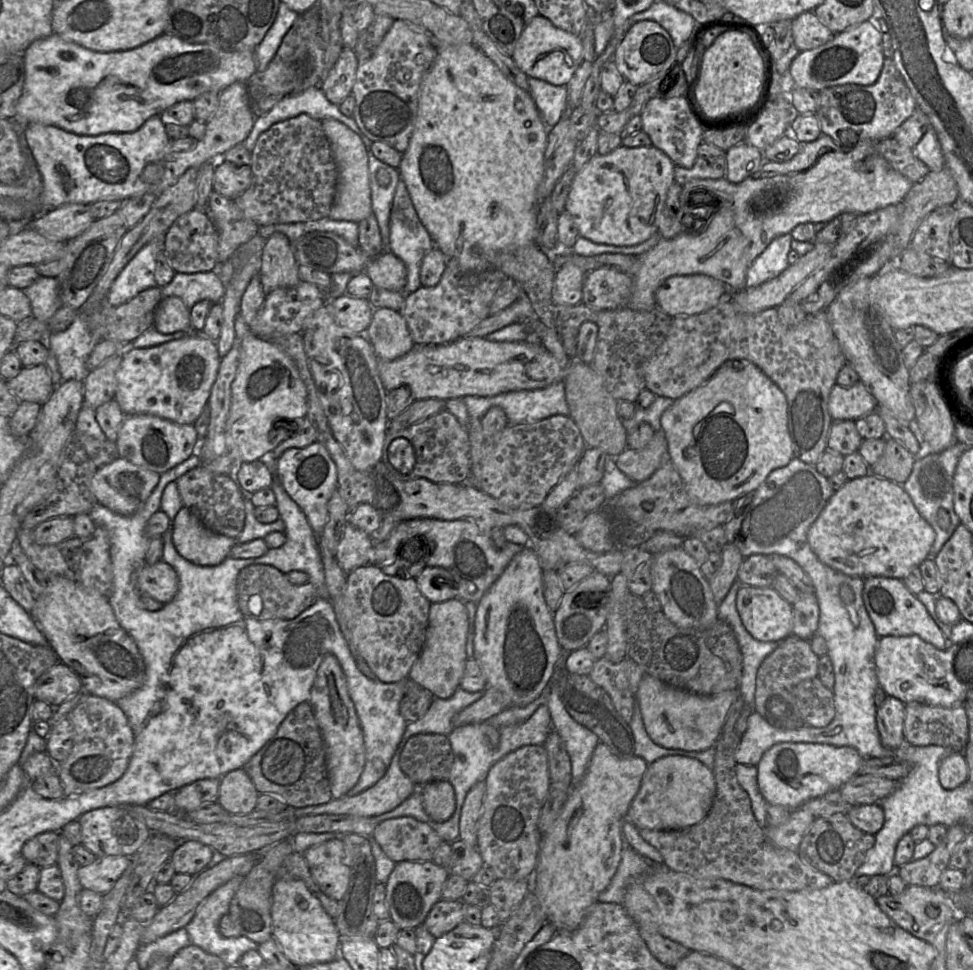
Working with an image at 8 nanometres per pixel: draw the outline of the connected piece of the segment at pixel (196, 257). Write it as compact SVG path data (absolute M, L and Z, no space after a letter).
M194 208L180 216L164 235L164 251L176 273L213 272L218 265L218 231L206 212Z

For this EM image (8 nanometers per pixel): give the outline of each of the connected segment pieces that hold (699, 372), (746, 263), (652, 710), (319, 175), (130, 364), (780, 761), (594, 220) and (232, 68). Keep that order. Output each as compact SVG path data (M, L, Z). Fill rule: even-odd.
M730 300L700 314L672 318L672 324L663 344L642 364L646 389L656 396L676 400L705 383L727 361L748 361L757 366L784 393L787 400L788 431L793 455L806 464L816 465L827 450L832 418L828 400L840 369L846 364L845 356L832 331L826 311L807 316L797 327L783 325L777 308L756 314L740 312Z
M821 134L821 136L813 142L801 144L800 150L798 153L789 161L784 163L775 163L775 162L767 162L765 161L762 165L761 169L746 178L744 181L738 184L732 184L725 178L720 179L694 179L686 183L680 194L680 206L683 211L689 209L689 201L688 196L689 192L694 188L706 189L711 192L705 194L705 204L704 208L707 209L706 213L701 216L697 216L697 219L705 222L704 228L698 233L690 233L690 232L682 232L677 235L675 238L665 240L661 239L659 243L648 250L647 252L637 256L638 260L635 264L635 273L633 275L633 291L627 307L632 310L638 311L650 311L657 308L655 294L657 289L663 284L665 280L673 276L681 276L681 275L708 275L717 280L723 282L732 292L737 292L744 290L746 288L746 277L747 271L749 267L752 265L754 260L767 248L767 246L771 243L773 239L778 236L784 234L790 234L792 230L804 223L827 223L833 218L837 217L843 213L853 213L853 214L868 214L875 212L879 209L883 209L890 205L896 205L904 199L906 194L909 192L911 187L913 186L913 182L911 182L908 178L897 172L877 151L876 151L876 141L871 139L861 139L855 145L849 147L843 147L838 145L831 137L827 135ZM713 204L714 207L718 206L718 209L715 213L713 213Z
M644 673L638 686L637 700L645 730L657 745L668 749L704 751L719 739L729 708L740 696L738 689L714 695L701 695L670 686Z
M308 114L273 124L260 134L251 152L252 180L250 186L237 198L235 204L244 216L259 227L328 218L334 203L338 181L338 168L322 122Z
M202 333L157 346L128 348L116 372L114 399L126 416L149 414L177 424L193 424L208 402L220 362L216 341Z
M780 743L767 750L757 769L760 793L769 804L794 810L808 800L839 790L858 774L864 758L849 746L820 743Z
M620 146L606 155L594 155L575 173L565 204L565 210L571 215L579 236L595 244L634 246L659 233L660 213L666 202L668 190L675 182L675 167L663 151L653 146Z
M53 33L49 37L33 41L24 52L25 81L22 95L16 106L18 121L23 124L39 123L61 128L67 132L80 136L98 136L106 133L129 133L138 130L149 118L162 114L166 109L182 101L194 101L207 92L221 93L235 82L247 82L257 71L255 51L244 50L228 52L212 44L191 44L175 36L163 33L156 39L137 48L117 52L95 52L76 43L67 41Z

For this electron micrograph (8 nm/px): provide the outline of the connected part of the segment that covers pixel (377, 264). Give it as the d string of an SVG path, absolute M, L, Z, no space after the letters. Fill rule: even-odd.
M391 251L372 258L364 271L375 287L389 291L403 292L407 282L405 264Z

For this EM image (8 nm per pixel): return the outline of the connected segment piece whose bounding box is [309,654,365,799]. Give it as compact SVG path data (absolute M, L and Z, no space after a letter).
M326 654L310 691L310 704L321 731L330 791L334 799L345 796L358 782L365 765L364 737L354 704L349 696L346 677L332 654Z

